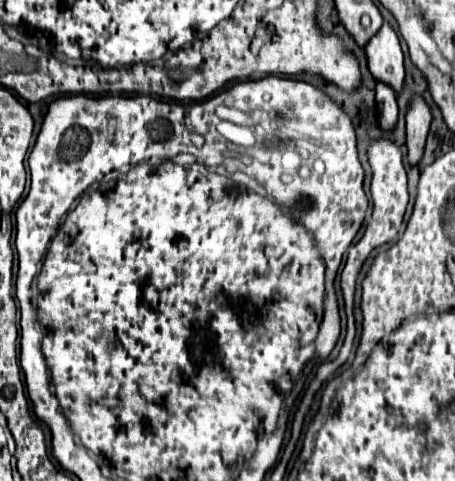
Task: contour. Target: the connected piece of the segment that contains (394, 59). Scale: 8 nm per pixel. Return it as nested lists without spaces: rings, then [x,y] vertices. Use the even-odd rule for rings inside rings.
[[[387,22],[381,26],[377,36],[369,40],[365,52],[367,52],[367,66],[373,78],[387,84],[389,88],[395,90],[395,94],[399,94],[405,80],[403,52],[397,34],[391,30]]]

